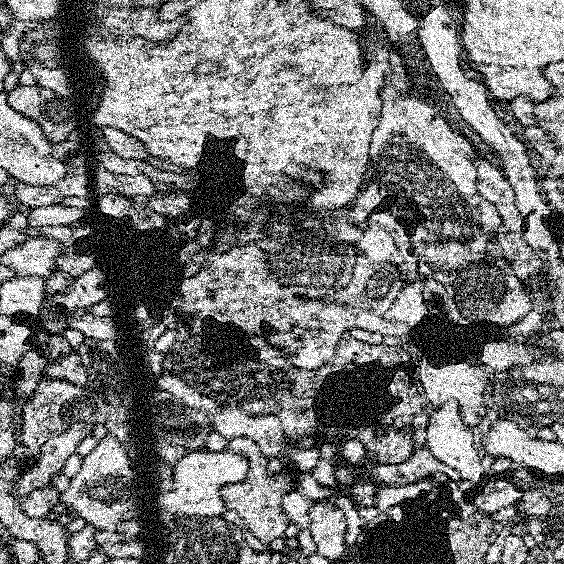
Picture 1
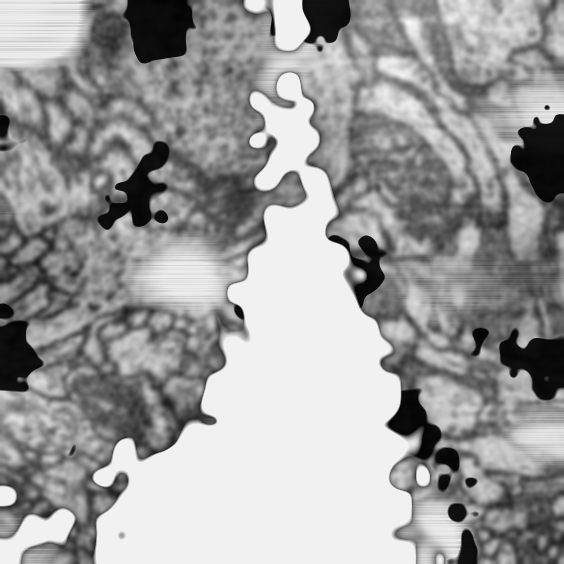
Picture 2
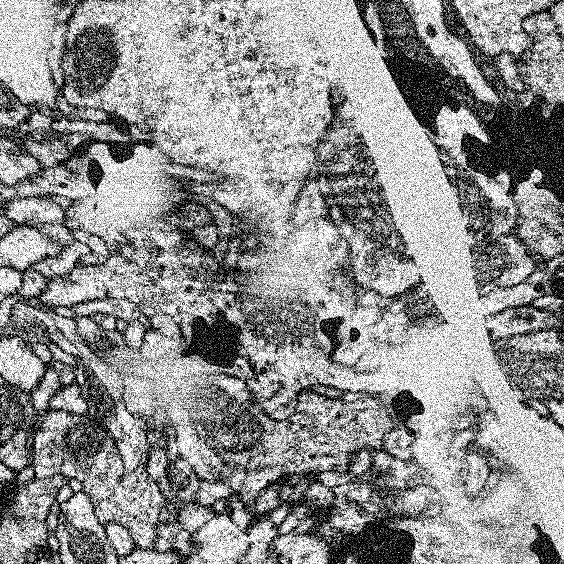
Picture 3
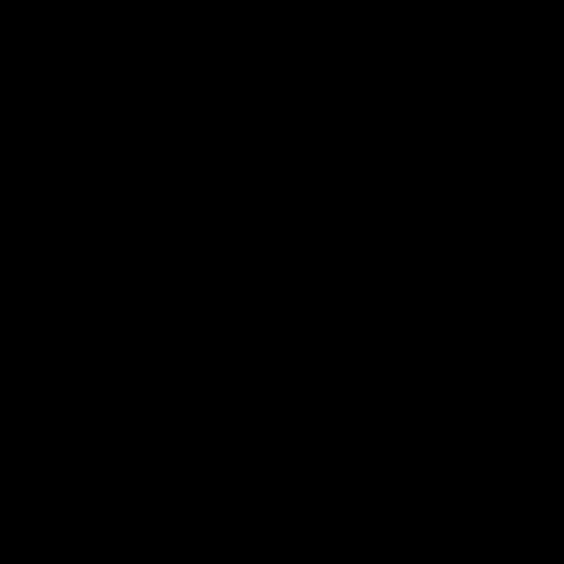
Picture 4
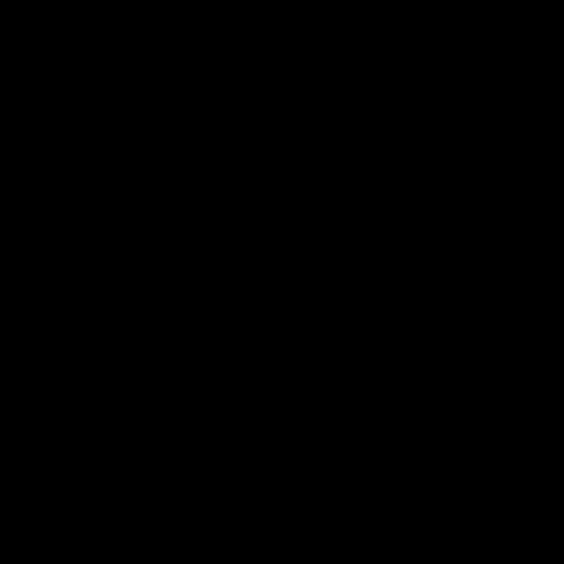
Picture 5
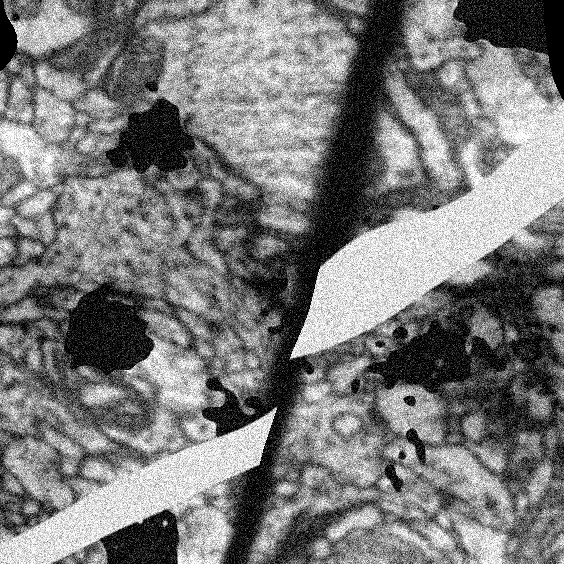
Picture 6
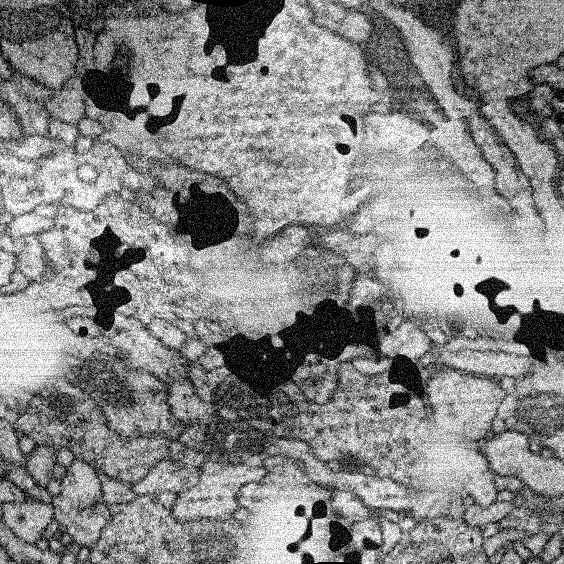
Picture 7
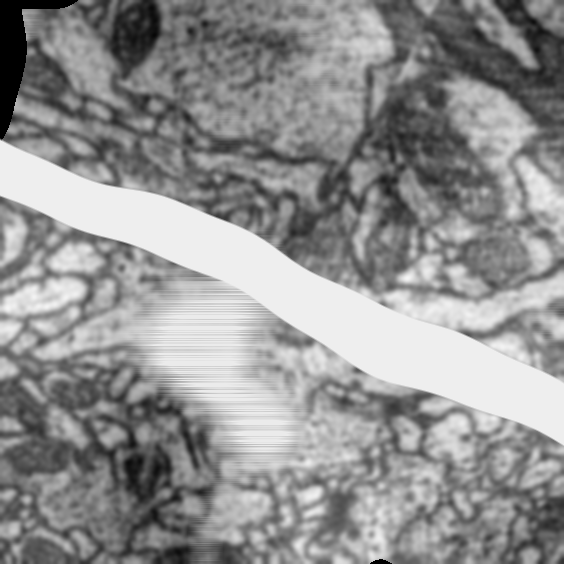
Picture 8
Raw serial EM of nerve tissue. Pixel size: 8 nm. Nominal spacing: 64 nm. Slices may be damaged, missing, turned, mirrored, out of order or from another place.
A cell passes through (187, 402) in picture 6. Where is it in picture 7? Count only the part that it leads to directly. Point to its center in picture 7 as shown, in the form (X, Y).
(145, 352)

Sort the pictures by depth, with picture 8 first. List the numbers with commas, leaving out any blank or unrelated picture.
8, 3, 1, 7, 2, 6

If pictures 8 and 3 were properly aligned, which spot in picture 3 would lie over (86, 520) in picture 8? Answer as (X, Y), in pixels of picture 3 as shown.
(124, 517)

